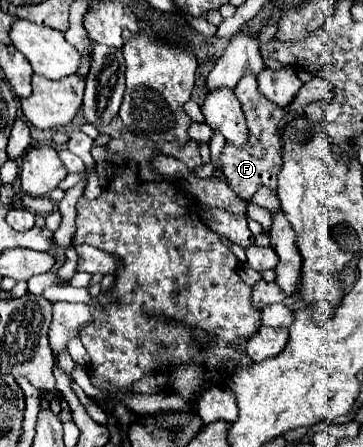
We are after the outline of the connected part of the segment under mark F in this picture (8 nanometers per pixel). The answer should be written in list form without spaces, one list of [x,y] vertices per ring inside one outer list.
[[[244,75],[238,85],[236,85],[236,95],[238,101],[242,105],[242,111],[246,115],[246,125],[248,125],[248,141],[246,147],[238,149],[232,143],[224,145],[224,151],[220,155],[220,165],[222,165],[222,173],[230,185],[230,189],[250,201],[252,195],[260,189],[260,187],[268,187],[274,189],[278,187],[276,183],[276,175],[282,167],[282,157],[280,157],[280,133],[278,133],[278,123],[284,117],[284,109],[276,107],[272,101],[268,101],[260,91],[258,91],[258,83],[256,83],[256,75]]]

